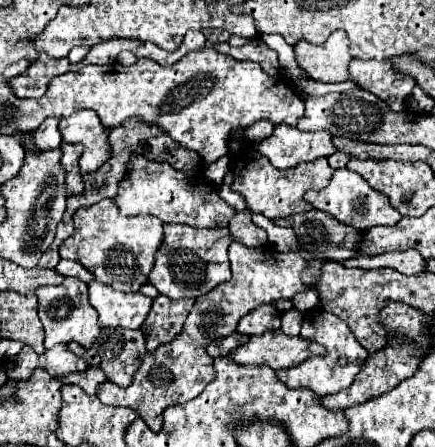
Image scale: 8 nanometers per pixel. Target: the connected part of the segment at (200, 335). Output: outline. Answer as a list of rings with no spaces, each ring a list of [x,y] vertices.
[[[233,241],[229,245],[229,261],[231,261],[233,277],[217,285],[207,295],[195,299],[195,305],[187,315],[187,321],[181,333],[169,343],[159,345],[155,351],[145,353],[129,387],[119,387],[119,385],[113,385],[111,381],[105,381],[99,385],[97,397],[105,405],[129,407],[139,413],[139,417],[147,423],[151,431],[159,431],[163,423],[161,413],[167,407],[195,399],[197,395],[201,395],[205,385],[213,379],[213,373],[215,373],[213,359],[205,351],[205,347],[211,341],[235,333],[239,319],[245,317],[249,311],[257,309],[259,305],[275,303],[277,299],[293,299],[297,293],[305,293],[311,289],[301,281],[301,275],[309,267],[309,263],[301,257],[299,251],[283,253],[273,249],[271,245],[251,249],[251,247],[245,247],[243,243]]]

